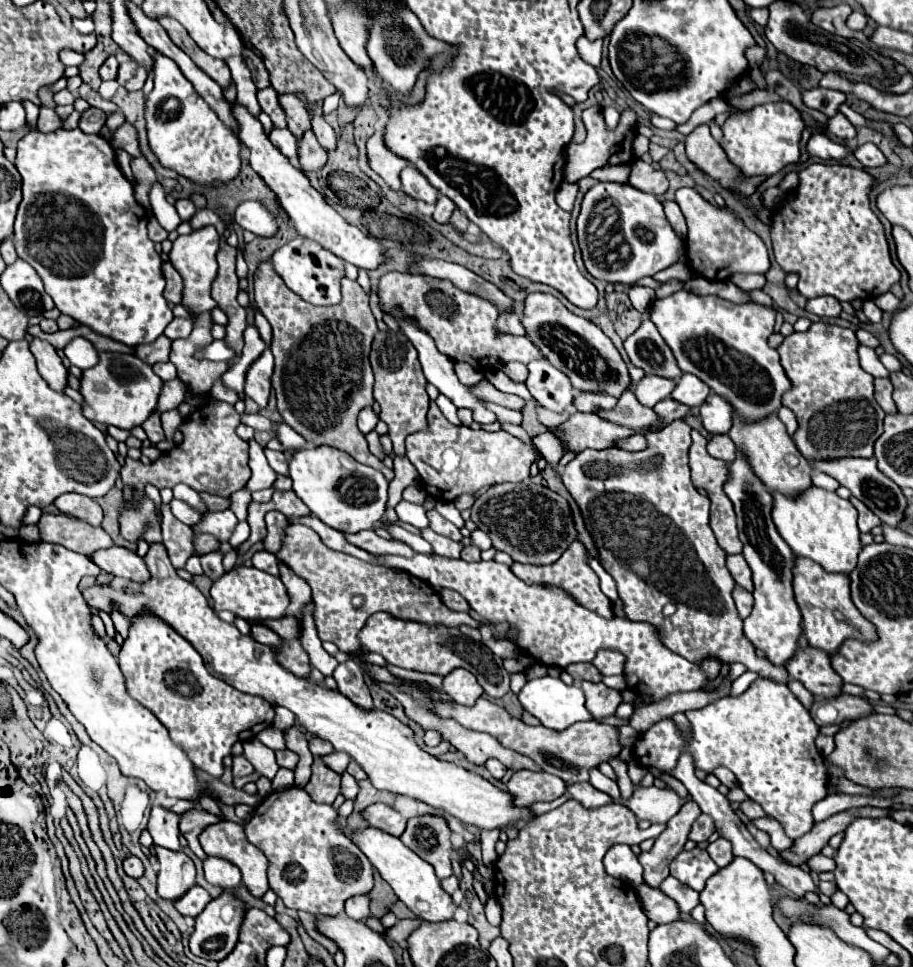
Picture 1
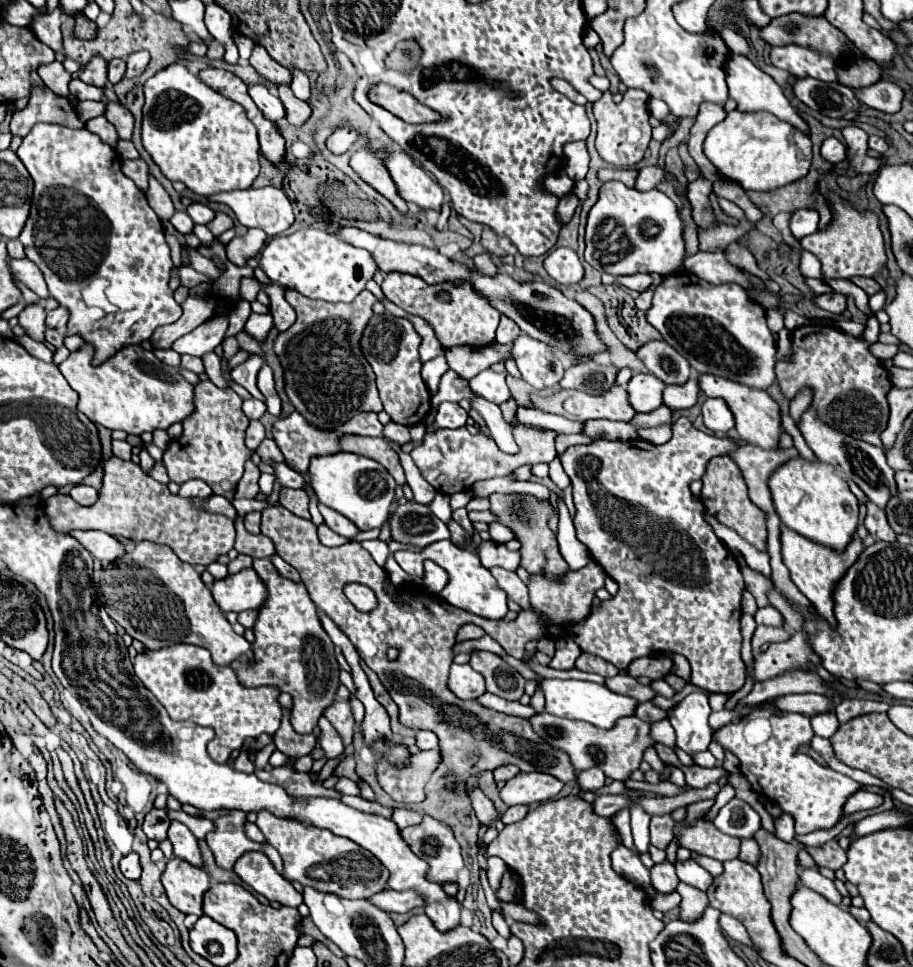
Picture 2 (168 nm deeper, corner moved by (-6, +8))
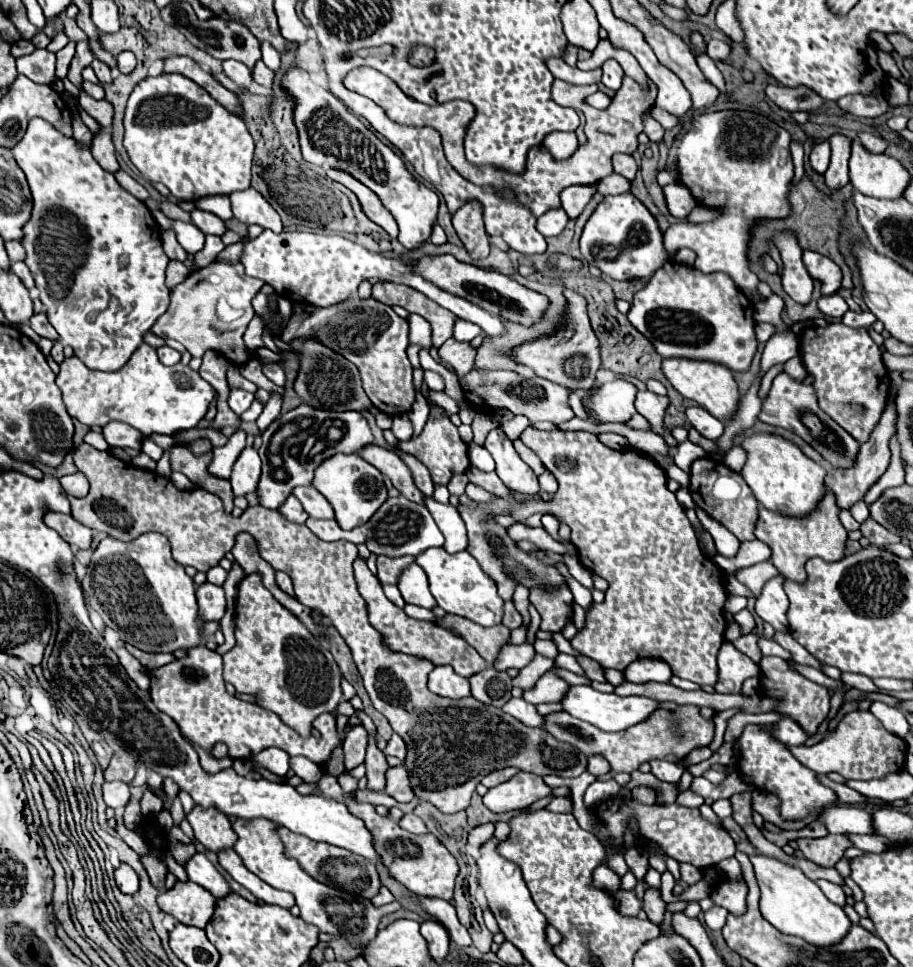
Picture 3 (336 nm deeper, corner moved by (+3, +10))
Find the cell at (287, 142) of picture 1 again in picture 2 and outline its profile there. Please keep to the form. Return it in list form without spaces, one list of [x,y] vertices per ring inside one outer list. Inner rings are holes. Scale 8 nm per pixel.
[[[248,84],[248,94],[254,100],[254,104],[262,110],[262,114],[272,122],[282,122],[286,116],[286,110],[276,94],[264,84]]]

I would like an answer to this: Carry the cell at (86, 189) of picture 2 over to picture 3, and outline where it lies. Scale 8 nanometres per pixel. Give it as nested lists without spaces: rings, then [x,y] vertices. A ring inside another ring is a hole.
[[[43,118],[29,122],[23,140],[19,140],[11,152],[25,172],[33,194],[33,212],[23,228],[21,244],[27,252],[25,264],[41,292],[39,298],[47,318],[61,342],[71,346],[87,368],[117,370],[143,342],[143,334],[149,332],[155,320],[169,308],[169,288],[165,286],[169,258],[161,246],[159,226],[145,202],[129,194],[111,172],[105,172],[97,160],[93,160],[89,146],[79,144],[75,138],[61,136],[61,132]]]

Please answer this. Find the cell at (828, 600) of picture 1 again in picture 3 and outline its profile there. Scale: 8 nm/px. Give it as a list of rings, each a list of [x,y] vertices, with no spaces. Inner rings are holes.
[[[827,490],[825,498],[819,502],[819,508],[813,512],[813,516],[789,518],[789,516],[777,516],[775,512],[761,508],[757,528],[755,528],[755,536],[771,548],[773,552],[771,562],[775,564],[775,568],[785,576],[785,580],[793,580],[801,584],[807,580],[805,562],[809,558],[817,556],[817,558],[823,558],[825,562],[837,562],[845,556],[847,534],[849,532],[843,528],[839,520],[837,502],[831,490]]]

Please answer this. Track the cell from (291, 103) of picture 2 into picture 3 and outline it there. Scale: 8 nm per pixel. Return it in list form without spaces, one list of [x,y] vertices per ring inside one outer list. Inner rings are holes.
[[[259,60],[259,62],[255,64],[255,68],[253,68],[253,80],[255,80],[257,84],[261,84],[263,88],[269,88],[269,90],[271,90],[273,78],[275,78],[275,72],[269,70],[269,68]]]

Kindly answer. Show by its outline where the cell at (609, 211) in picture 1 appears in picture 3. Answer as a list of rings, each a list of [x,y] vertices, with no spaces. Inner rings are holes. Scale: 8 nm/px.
[[[631,192],[605,196],[597,204],[595,212],[583,228],[579,248],[581,254],[593,254],[593,264],[603,270],[603,274],[623,280],[629,280],[633,276],[649,278],[653,272],[663,268],[667,260],[671,260],[671,256],[663,248],[663,234],[655,216]]]

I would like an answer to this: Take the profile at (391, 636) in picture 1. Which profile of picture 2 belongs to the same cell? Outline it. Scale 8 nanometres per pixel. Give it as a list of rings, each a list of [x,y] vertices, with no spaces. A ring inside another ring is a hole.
[[[474,652],[470,658],[470,666],[484,676],[486,690],[490,694],[496,694],[504,700],[520,700],[520,696],[524,694],[526,680],[500,656],[492,652]]]

